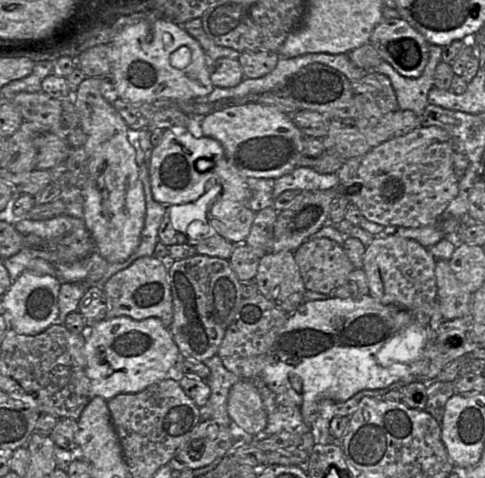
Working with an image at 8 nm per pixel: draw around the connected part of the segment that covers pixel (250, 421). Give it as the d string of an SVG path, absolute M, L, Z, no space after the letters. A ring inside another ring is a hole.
M239 380L230 389L227 412L231 421L249 434L260 434L267 425L267 414L257 387Z

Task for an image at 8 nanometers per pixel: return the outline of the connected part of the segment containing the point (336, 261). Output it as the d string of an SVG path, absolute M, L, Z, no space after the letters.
M310 238L295 252L306 290L332 295L355 269L342 245L329 238Z

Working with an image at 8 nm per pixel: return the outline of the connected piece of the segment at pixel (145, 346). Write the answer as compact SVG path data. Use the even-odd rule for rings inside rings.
M116 316L104 318L88 328L84 357L90 399L99 396L108 401L121 393L138 393L170 377L180 353L168 328L159 318L135 320L128 316Z

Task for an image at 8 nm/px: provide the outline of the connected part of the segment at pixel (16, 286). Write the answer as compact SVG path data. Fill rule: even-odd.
M22 272L2 296L5 310L2 316L7 327L18 334L37 335L56 323L59 316L58 295L61 283L51 275Z

